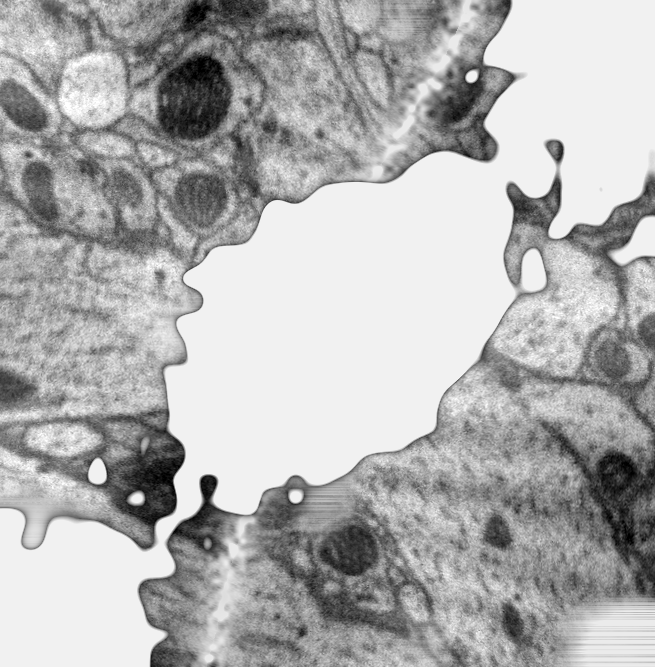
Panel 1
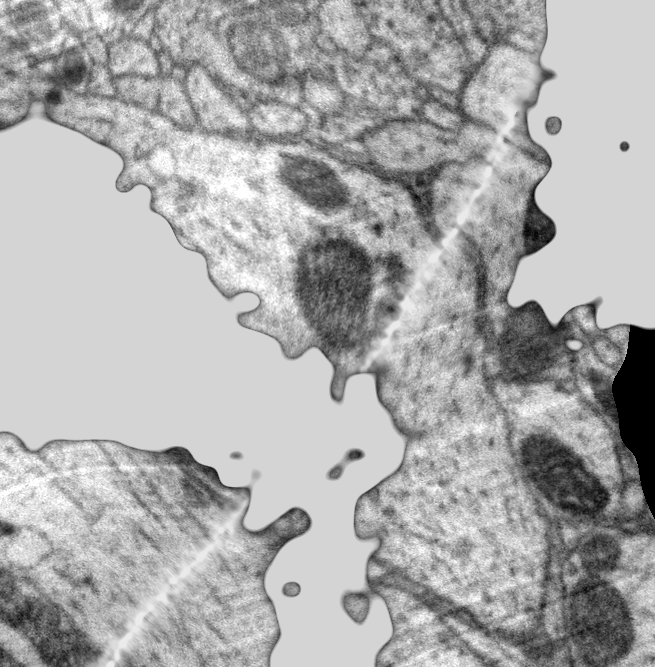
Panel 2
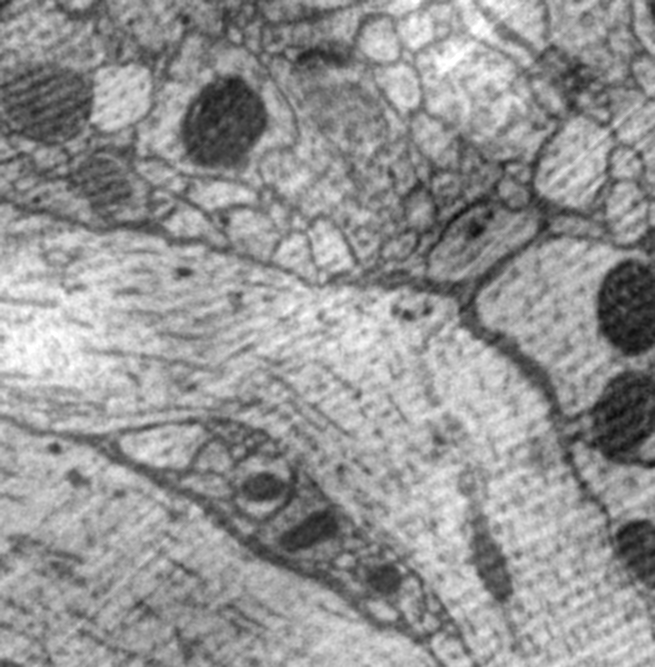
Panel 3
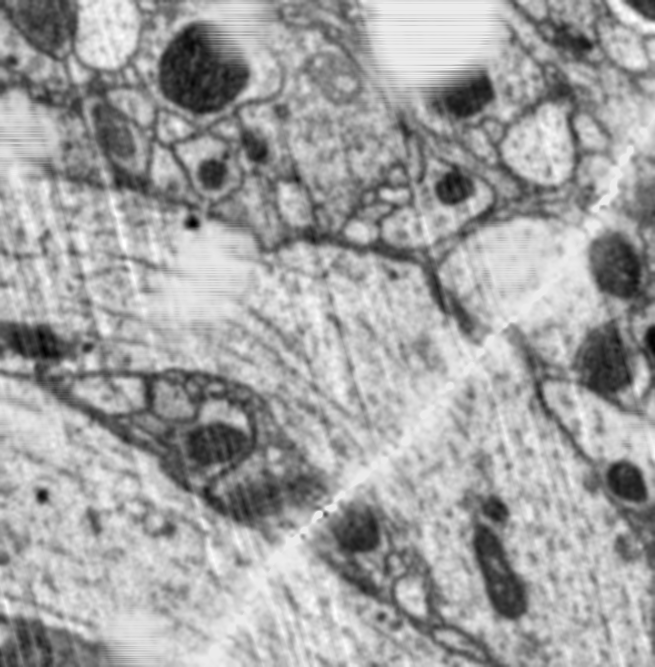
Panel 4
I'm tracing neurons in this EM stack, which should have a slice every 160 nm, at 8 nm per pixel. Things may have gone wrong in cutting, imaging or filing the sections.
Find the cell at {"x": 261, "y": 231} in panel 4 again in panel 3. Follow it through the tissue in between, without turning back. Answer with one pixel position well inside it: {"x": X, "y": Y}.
{"x": 294, "y": 253}

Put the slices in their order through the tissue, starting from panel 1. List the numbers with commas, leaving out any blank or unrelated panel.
1, 4, 3, 2

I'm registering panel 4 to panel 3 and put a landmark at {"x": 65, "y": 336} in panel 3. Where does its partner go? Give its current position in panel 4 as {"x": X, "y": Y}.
{"x": 69, "y": 282}

